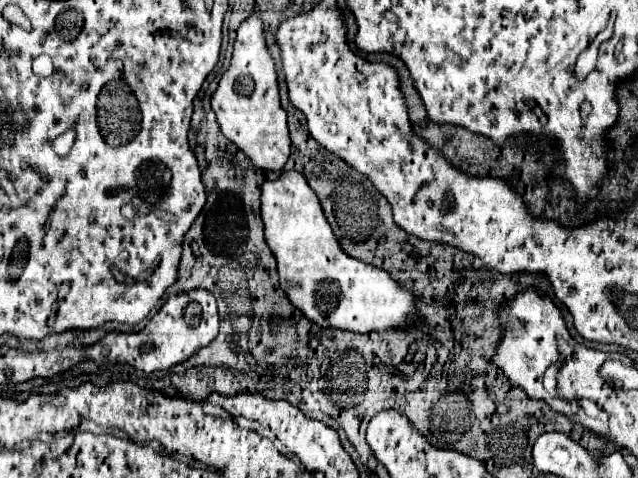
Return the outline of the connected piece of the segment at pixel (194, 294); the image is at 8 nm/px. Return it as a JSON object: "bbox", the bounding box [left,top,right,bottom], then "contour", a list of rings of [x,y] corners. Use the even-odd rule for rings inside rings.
{"bbox":[100,290,218,374],"contour":[[[182,290],[166,300],[158,314],[140,332],[108,332],[100,344],[106,348],[110,362],[126,362],[146,374],[154,370],[168,370],[170,366],[186,360],[198,348],[208,346],[218,334],[216,298],[210,290]]]}

